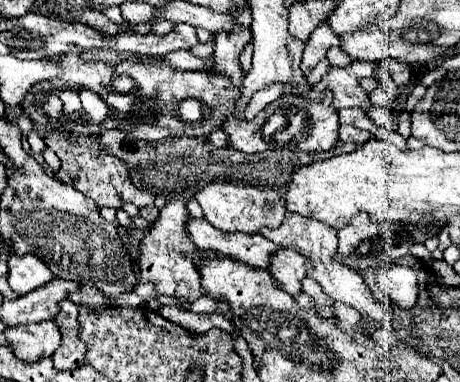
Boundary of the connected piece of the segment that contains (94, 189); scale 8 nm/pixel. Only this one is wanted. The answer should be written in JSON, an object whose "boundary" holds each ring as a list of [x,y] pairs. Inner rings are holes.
{"boundary":[[[51,131],[45,135],[45,145],[51,147],[57,157],[61,159],[61,169],[55,171],[55,179],[75,187],[83,195],[91,197],[99,207],[113,207],[121,209],[123,203],[133,203],[135,207],[151,207],[155,201],[155,193],[133,185],[129,177],[127,163],[119,157],[111,155],[101,147],[97,141],[99,135],[79,135],[79,133],[67,133],[67,131]]]}

